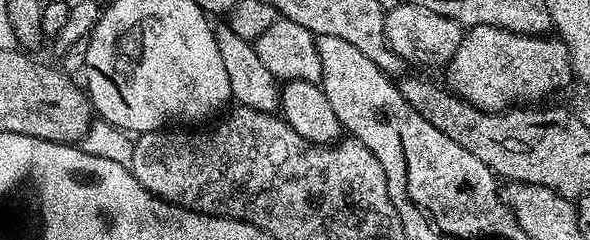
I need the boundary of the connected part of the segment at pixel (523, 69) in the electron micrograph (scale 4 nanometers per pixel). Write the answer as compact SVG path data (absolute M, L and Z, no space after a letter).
M470 26L461 35L461 43L453 59L447 63L449 82L447 86L456 97L469 102L479 110L500 112L516 107L518 104L537 104L540 98L548 96L552 90L571 82L569 50L557 36L538 36L536 34L516 34L494 26Z

